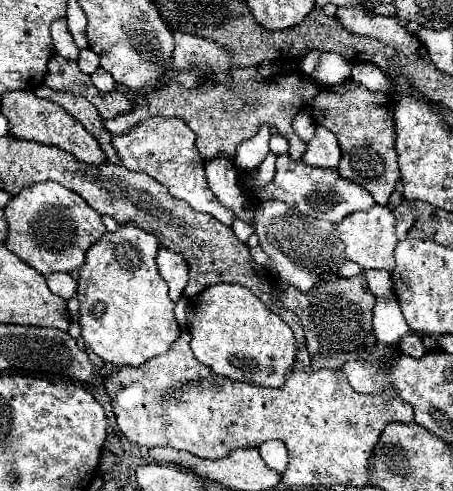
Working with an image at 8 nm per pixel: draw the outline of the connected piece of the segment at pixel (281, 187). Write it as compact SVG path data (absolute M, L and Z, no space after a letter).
M287 154L277 156L277 170L275 170L275 180L269 182L263 190L255 190L253 186L253 174L243 174L239 178L239 186L241 190L247 194L249 202L263 202L263 200L283 200L287 202L291 208L297 208L301 214L307 216L315 216L315 218L323 218L329 222L341 222L345 216L353 214L353 212L365 212L371 206L375 206L375 200L371 198L371 194L355 184L349 182L347 178L339 176L339 172L335 168L311 168L303 162L293 162Z

